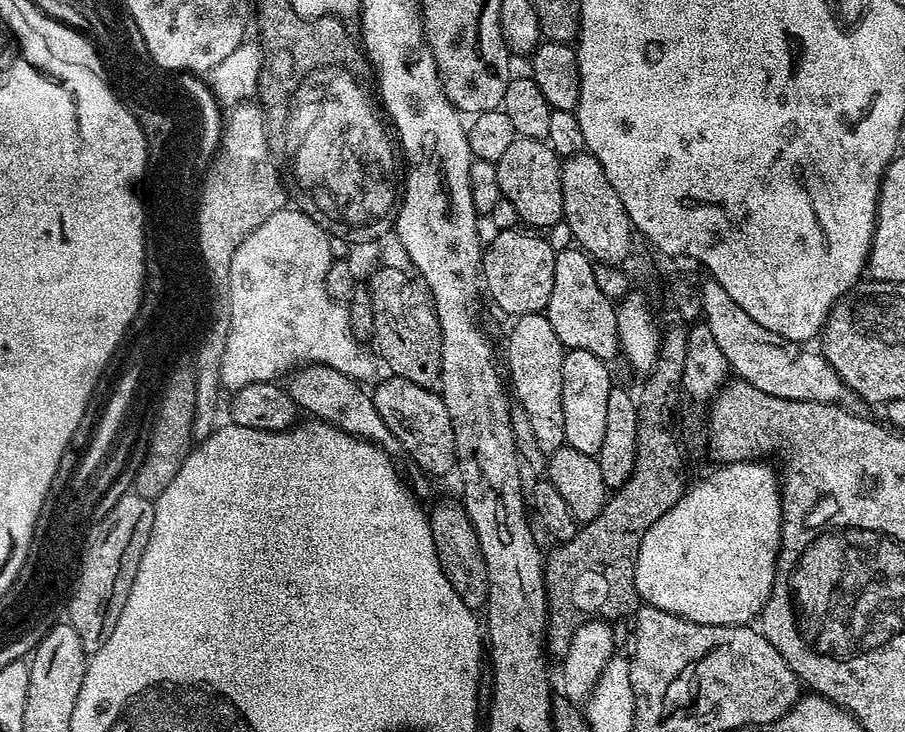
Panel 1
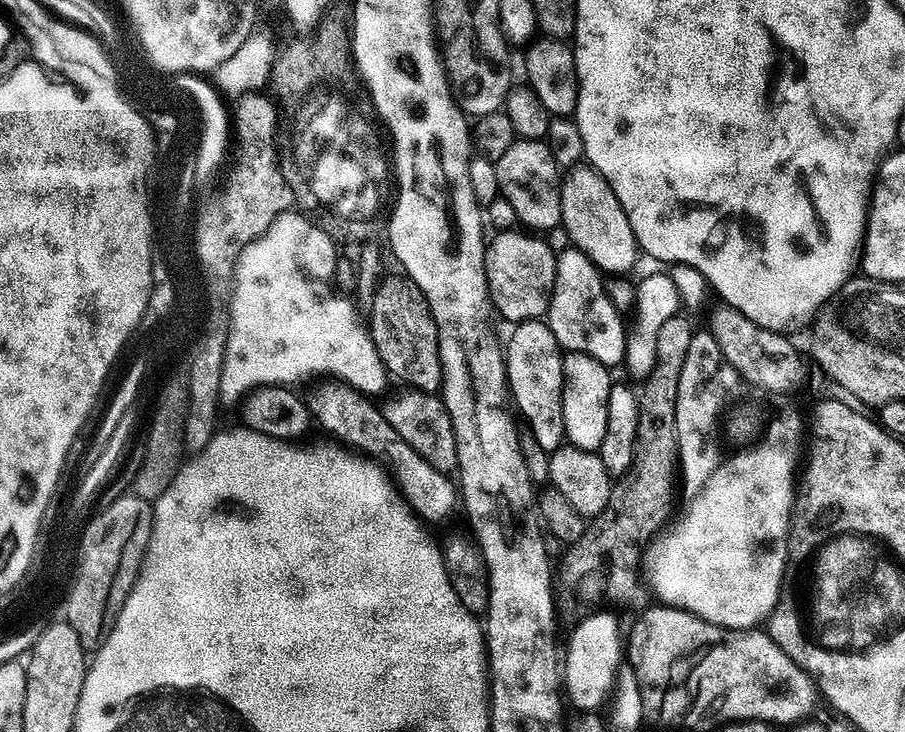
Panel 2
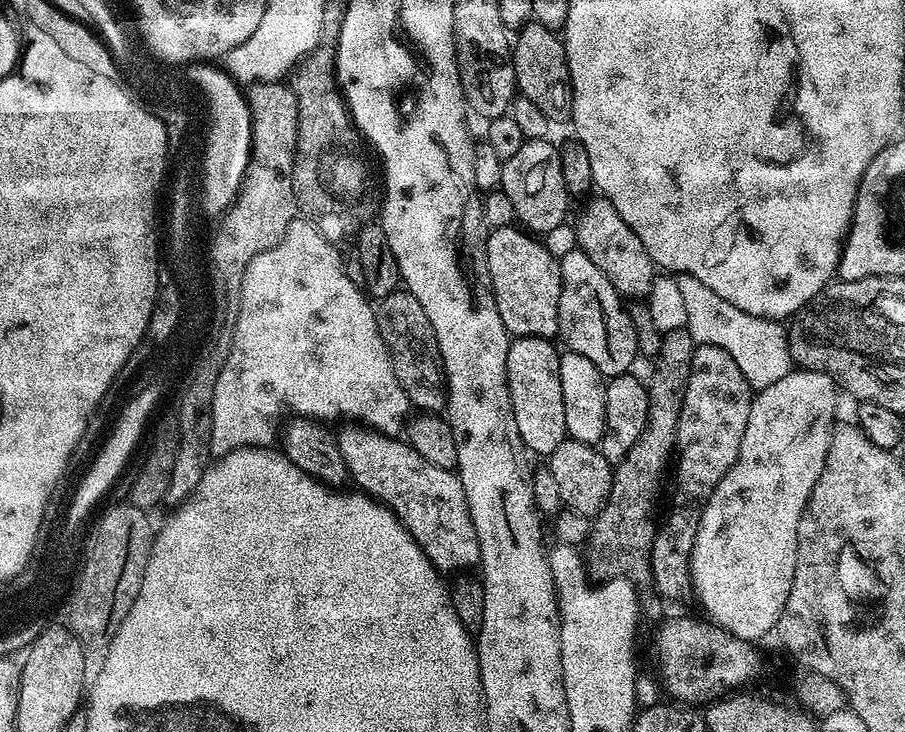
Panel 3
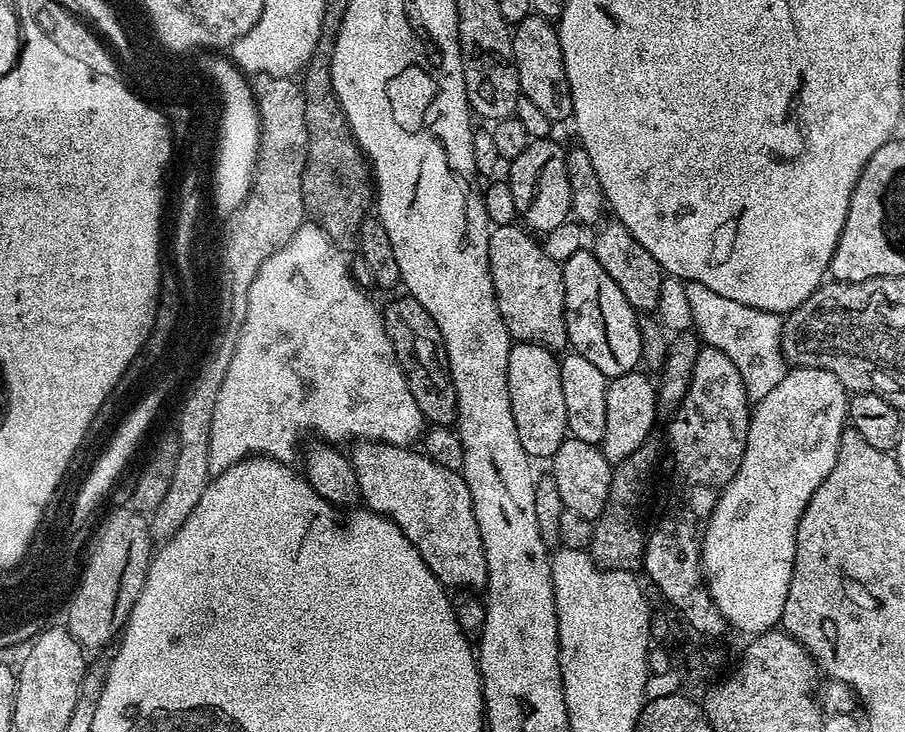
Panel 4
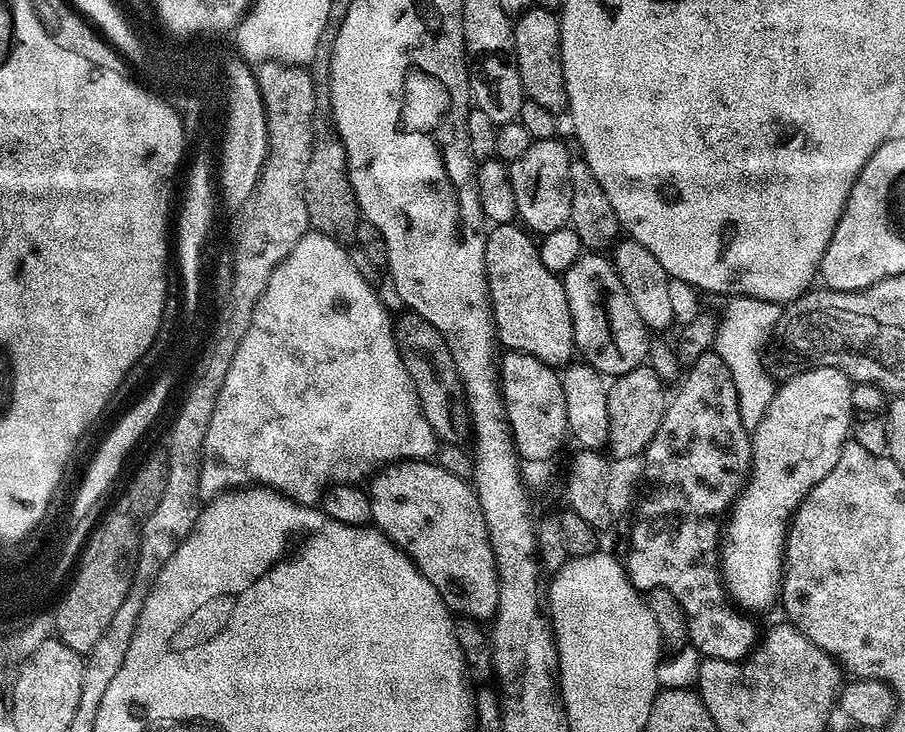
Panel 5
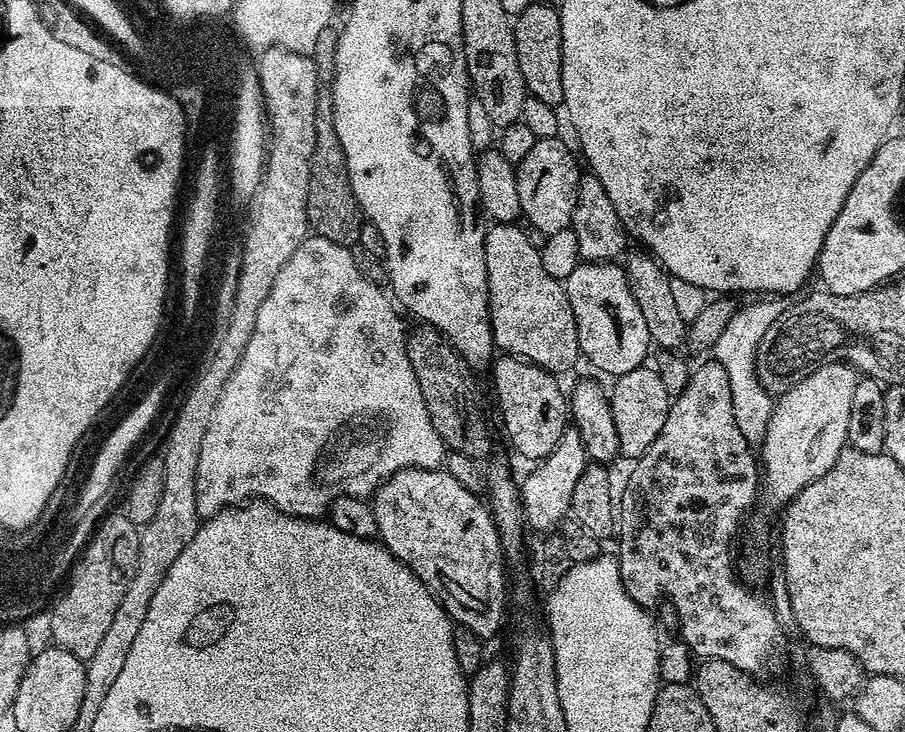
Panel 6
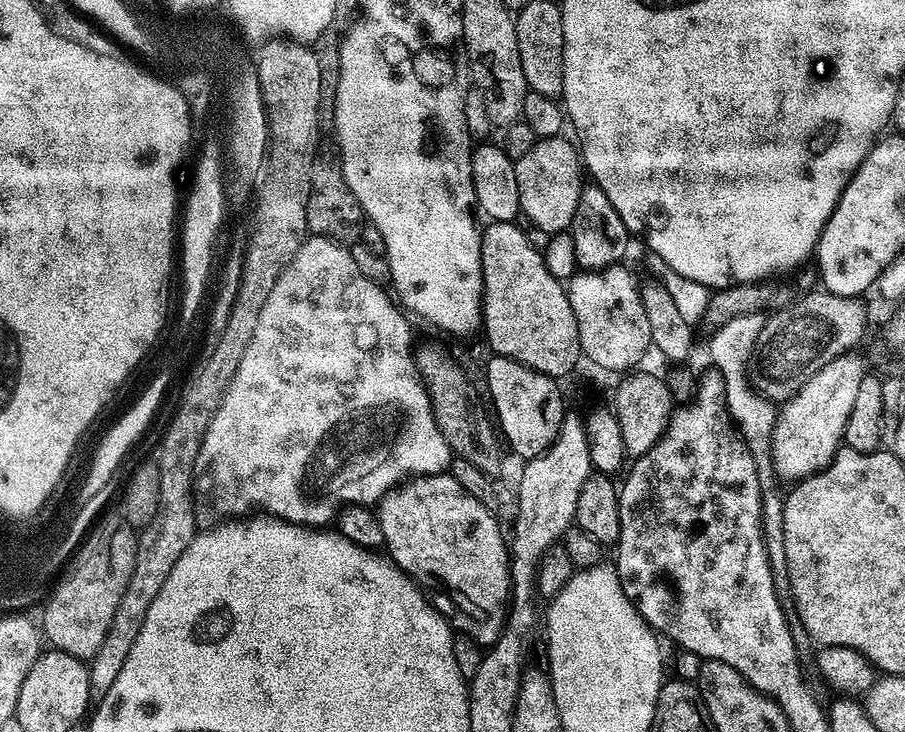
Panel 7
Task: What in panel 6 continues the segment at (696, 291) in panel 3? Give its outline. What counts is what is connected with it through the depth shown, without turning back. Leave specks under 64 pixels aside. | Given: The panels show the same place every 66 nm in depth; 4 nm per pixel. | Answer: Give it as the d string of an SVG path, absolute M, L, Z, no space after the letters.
M760 298L757 304L748 304L737 307L735 319L726 322L726 333L737 332L736 340L721 339L715 345L714 358L726 366L726 374L730 374L730 398L734 402L734 422L738 430L742 430L742 438L753 446L758 446L764 441L766 426L772 417L773 393L768 392L762 386L762 382L756 373L756 351L762 342L762 334L774 326L776 319L784 312L785 301L780 298Z

